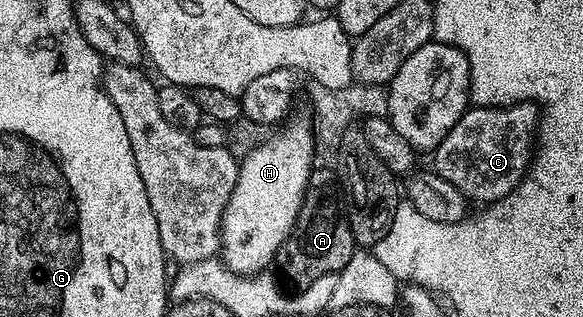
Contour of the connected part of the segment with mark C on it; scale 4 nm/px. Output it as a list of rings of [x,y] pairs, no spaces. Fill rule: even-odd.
[[[532,101],[510,103],[508,107],[470,106],[432,152],[432,170],[443,177],[443,181],[451,181],[451,185],[474,204],[488,205],[507,197],[529,170],[534,128],[538,123],[539,108]],[[529,127],[533,127],[533,131]]]

